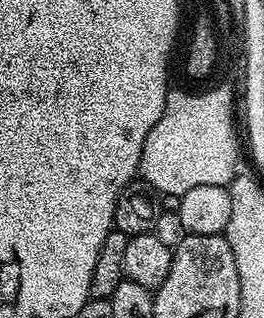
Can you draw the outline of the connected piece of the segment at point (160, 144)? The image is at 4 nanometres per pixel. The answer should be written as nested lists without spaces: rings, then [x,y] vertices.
[[[228,84],[216,86],[213,90],[204,90],[201,94],[187,94],[184,90],[169,89],[162,116],[158,116],[158,124],[150,128],[146,144],[142,144],[138,174],[141,179],[144,177],[149,182],[147,185],[153,191],[161,190],[164,194],[179,196],[190,192],[190,188],[200,187],[201,184],[228,186],[236,177],[236,157],[239,156],[240,150],[236,147],[238,126],[237,123],[236,126],[232,123],[232,93],[233,87]]]

